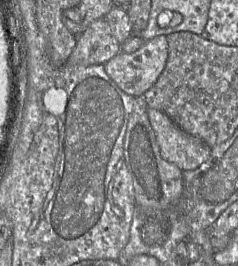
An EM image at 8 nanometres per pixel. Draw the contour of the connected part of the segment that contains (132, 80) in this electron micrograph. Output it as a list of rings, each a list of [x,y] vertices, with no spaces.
[[[157,36],[144,41],[143,45],[132,53],[119,52],[113,58],[108,60],[104,66],[108,76],[125,93],[137,97],[142,96],[158,80],[159,76],[166,67],[168,58],[167,36]]]

